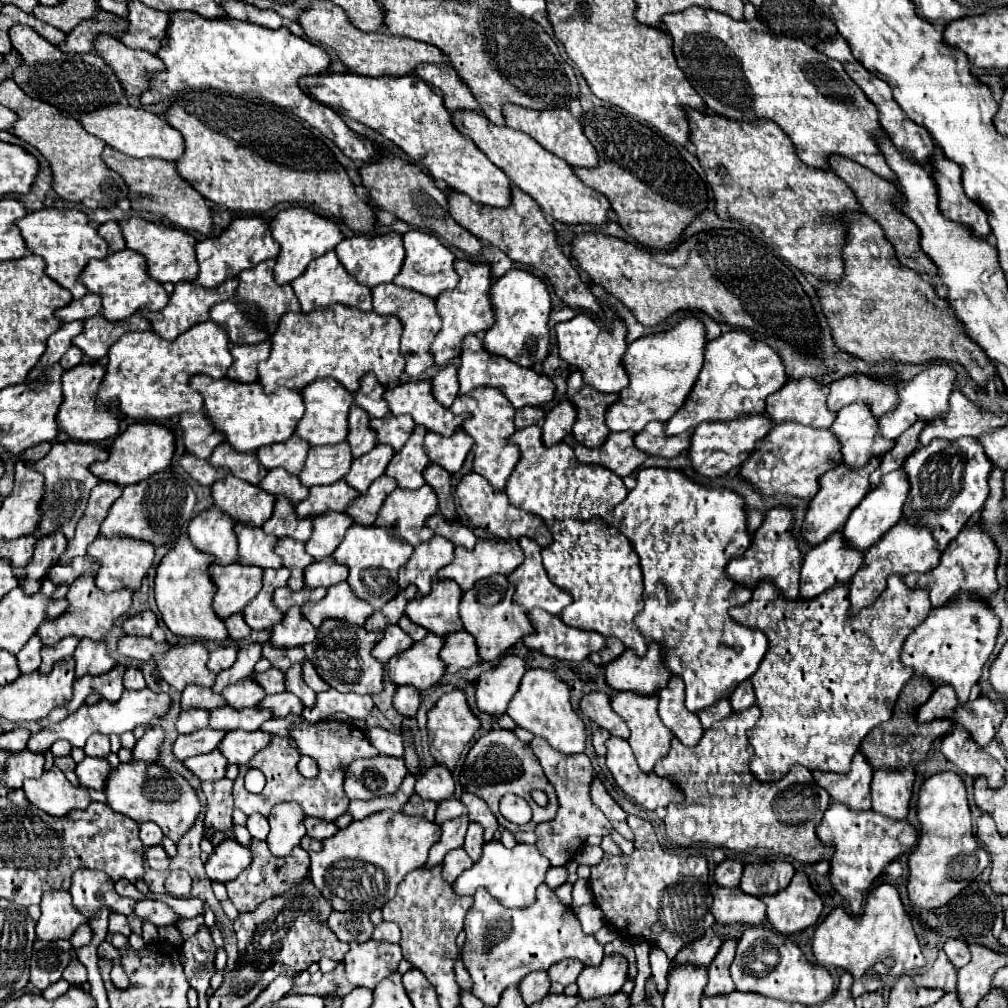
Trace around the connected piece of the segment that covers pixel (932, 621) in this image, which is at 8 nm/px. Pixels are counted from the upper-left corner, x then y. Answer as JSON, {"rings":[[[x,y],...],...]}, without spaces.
{"rings":[[[959,592],[955,598],[951,598],[949,604],[933,608],[931,614],[927,616],[927,620],[923,624],[919,624],[907,636],[903,652],[901,652],[901,660],[903,660],[905,666],[913,668],[915,674],[927,676],[933,684],[951,684],[955,688],[955,692],[957,692],[959,702],[965,704],[969,700],[971,686],[979,680],[981,670],[983,670],[985,662],[989,660],[989,656],[991,656],[993,648],[995,648],[997,632],[999,632],[999,618],[993,614],[993,610],[989,608],[987,600],[969,596],[969,592]]]}

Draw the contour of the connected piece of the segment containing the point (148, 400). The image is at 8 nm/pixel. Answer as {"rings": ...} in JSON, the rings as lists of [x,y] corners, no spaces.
{"rings":[[[213,320],[195,324],[173,342],[159,338],[153,330],[127,332],[109,348],[107,374],[99,386],[97,402],[117,400],[121,414],[141,422],[161,422],[183,412],[199,412],[203,398],[189,388],[189,378],[195,374],[223,378],[233,364],[229,344],[225,328]]]}

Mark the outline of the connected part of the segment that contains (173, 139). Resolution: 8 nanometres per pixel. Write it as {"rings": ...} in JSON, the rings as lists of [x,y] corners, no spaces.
{"rings":[[[109,104],[105,108],[99,108],[93,112],[83,112],[79,116],[79,122],[89,134],[101,138],[107,146],[111,146],[119,152],[125,152],[127,156],[133,156],[133,158],[155,156],[161,160],[177,162],[177,158],[183,156],[183,150],[185,150],[183,136],[179,136],[179,132],[175,128],[171,128],[163,116],[157,116],[157,114],[147,112],[143,108]]]}

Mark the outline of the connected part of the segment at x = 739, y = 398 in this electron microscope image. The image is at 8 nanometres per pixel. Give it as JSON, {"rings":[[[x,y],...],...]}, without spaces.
{"rings":[[[743,330],[721,334],[719,338],[707,342],[701,374],[687,402],[667,422],[667,434],[681,434],[701,422],[725,422],[743,414],[763,414],[767,396],[783,388],[785,382],[785,364],[767,342],[753,338]]]}

